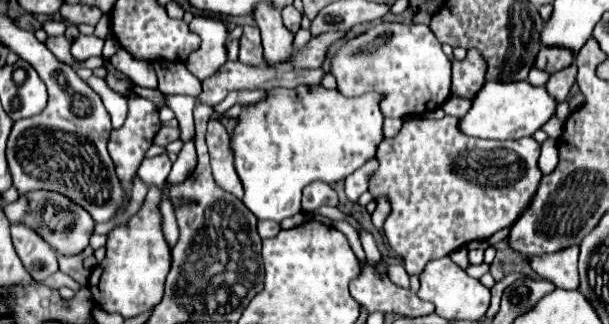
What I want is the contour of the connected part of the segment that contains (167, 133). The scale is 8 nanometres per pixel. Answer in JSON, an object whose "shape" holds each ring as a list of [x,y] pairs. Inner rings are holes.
{"shape":[[[162,127],[160,133],[156,135],[156,141],[154,143],[166,147],[170,141],[176,141],[178,137],[180,137],[180,131],[178,129],[174,129],[174,127]]]}

